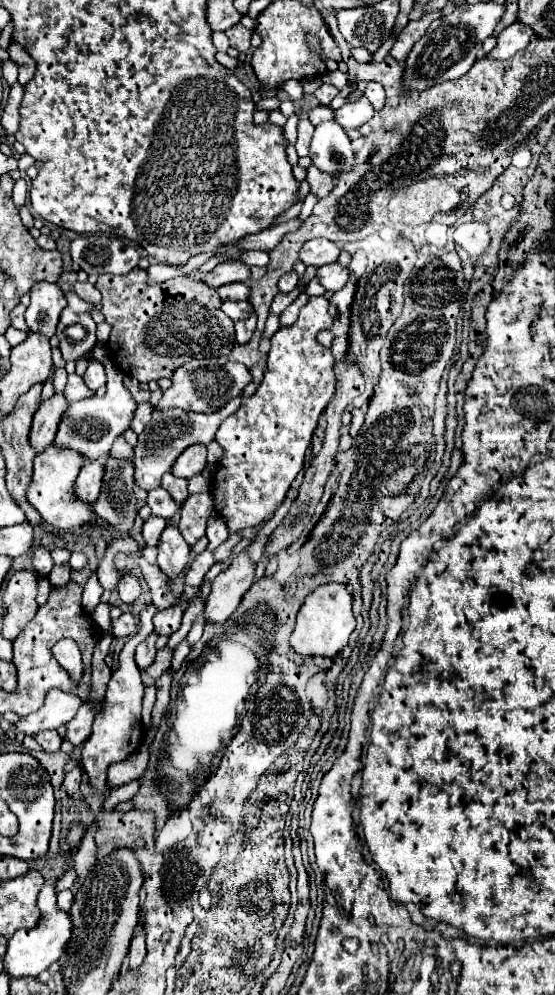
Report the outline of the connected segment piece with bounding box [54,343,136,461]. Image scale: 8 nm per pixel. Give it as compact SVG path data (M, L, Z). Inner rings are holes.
M98 343L98 347L96 347L96 357L106 367L106 375L108 375L106 395L102 395L102 397L92 395L88 399L70 403L68 409L64 411L62 419L60 419L60 425L58 425L58 431L56 431L56 439L54 439L56 447L76 451L84 459L88 459L88 461L102 459L102 457L106 457L110 453L116 435L124 433L130 427L132 413L136 411L136 401L132 399L132 395L128 393L128 389L122 385L124 373L120 369L116 369L116 365L112 363L112 359L110 359L110 355L108 355L106 349L108 347L104 343Z

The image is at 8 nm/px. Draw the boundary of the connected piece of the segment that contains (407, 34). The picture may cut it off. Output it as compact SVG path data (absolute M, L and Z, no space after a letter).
M440 11L430 13L430 15L422 15L422 17L416 19L416 21L408 21L408 25L406 25L406 27L400 31L400 35L396 37L390 55L396 57L398 61L404 61L404 57L408 57L408 53L410 53L412 45L416 43L416 39L420 39L420 35L426 33L428 25L430 25L434 19L438 19L438 17L440 17Z

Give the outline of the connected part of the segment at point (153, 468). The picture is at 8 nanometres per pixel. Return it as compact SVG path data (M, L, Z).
M242 393L238 397L234 397L232 401L228 401L228 405L224 405L222 409L218 409L216 413L192 413L192 411L180 411L180 409L168 409L164 413L154 411L152 419L148 421L146 429L138 435L138 443L134 447L134 479L136 485L150 491L160 487L160 479L164 473L168 473L174 465L174 461L180 457L180 453L190 447L190 445L206 445L214 439L220 423L230 417L240 405L242 405Z

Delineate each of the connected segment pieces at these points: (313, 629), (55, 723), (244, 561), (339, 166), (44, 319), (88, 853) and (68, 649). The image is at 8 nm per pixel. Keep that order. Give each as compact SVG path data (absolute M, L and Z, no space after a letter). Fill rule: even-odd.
M326 583L314 589L306 601L302 603L296 615L296 629L290 635L290 645L300 655L320 655L334 659L338 651L348 645L348 637L356 627L356 619L352 613L352 595L340 583Z
M50 689L44 707L26 717L20 717L16 729L22 731L24 735L36 735L38 731L44 729L58 729L60 725L66 725L74 719L80 705L82 701L78 695L64 693L60 689Z
M242 551L234 557L232 565L212 581L212 589L204 607L206 623L224 625L230 619L230 615L238 609L244 593L252 585L254 567L256 565L250 561L248 551Z
M326 121L316 127L308 157L312 165L332 177L352 171L356 159L348 135L336 121Z
M42 281L30 291L30 305L26 309L26 325L30 333L52 337L56 333L60 311L66 307L62 289L56 283Z
M94 820L88 827L87 833L81 842L81 846L74 857L76 877L78 877L78 881L70 887L70 891L72 891L72 893L76 893L76 891L78 891L78 887L80 887L80 885L82 885L85 881L87 873L95 865L95 853L97 848L94 836L97 828L98 824L96 820Z
M61 639L51 650L58 663L66 669L78 686L83 675L83 662L81 651L76 642L72 639Z

